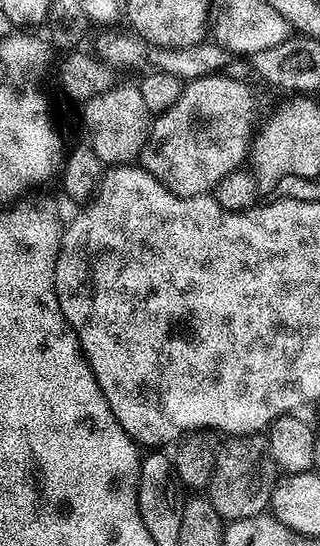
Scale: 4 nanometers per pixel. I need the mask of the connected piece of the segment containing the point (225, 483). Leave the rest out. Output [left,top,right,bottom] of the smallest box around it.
[208,435,276,522]

